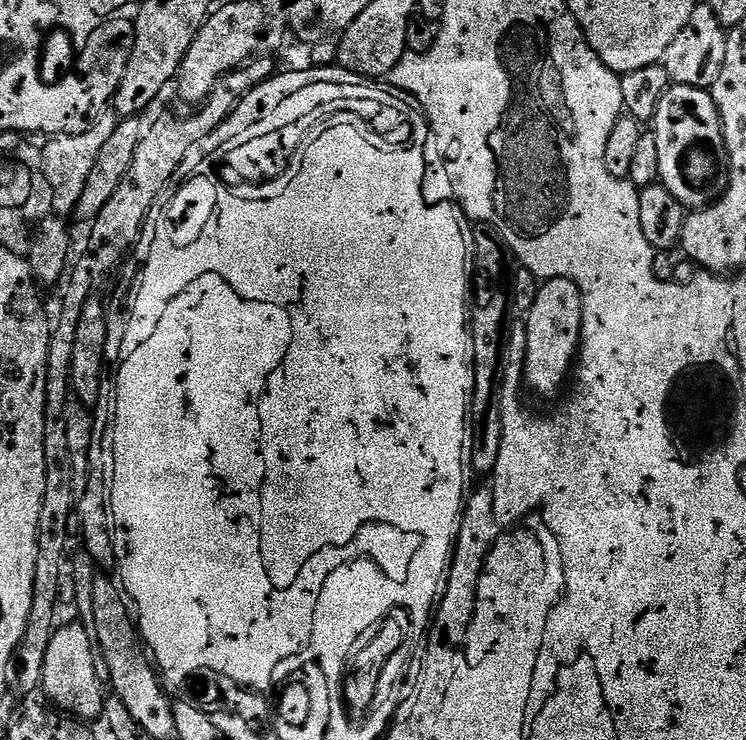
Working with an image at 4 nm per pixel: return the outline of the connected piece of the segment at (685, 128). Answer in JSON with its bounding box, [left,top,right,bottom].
[650,84,726,209]

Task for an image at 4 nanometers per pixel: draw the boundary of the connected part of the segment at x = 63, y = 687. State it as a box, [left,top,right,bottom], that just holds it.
[42,622,106,722]

